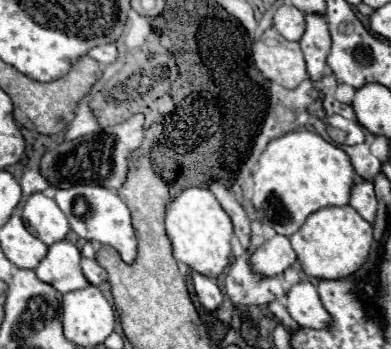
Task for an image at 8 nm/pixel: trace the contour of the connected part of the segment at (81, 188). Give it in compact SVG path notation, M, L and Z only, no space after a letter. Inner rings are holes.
M74 185L70 189L60 189L56 193L56 203L68 217L70 227L88 241L100 241L112 245L126 263L132 263L136 257L136 237L130 223L130 211L124 201L100 185Z

